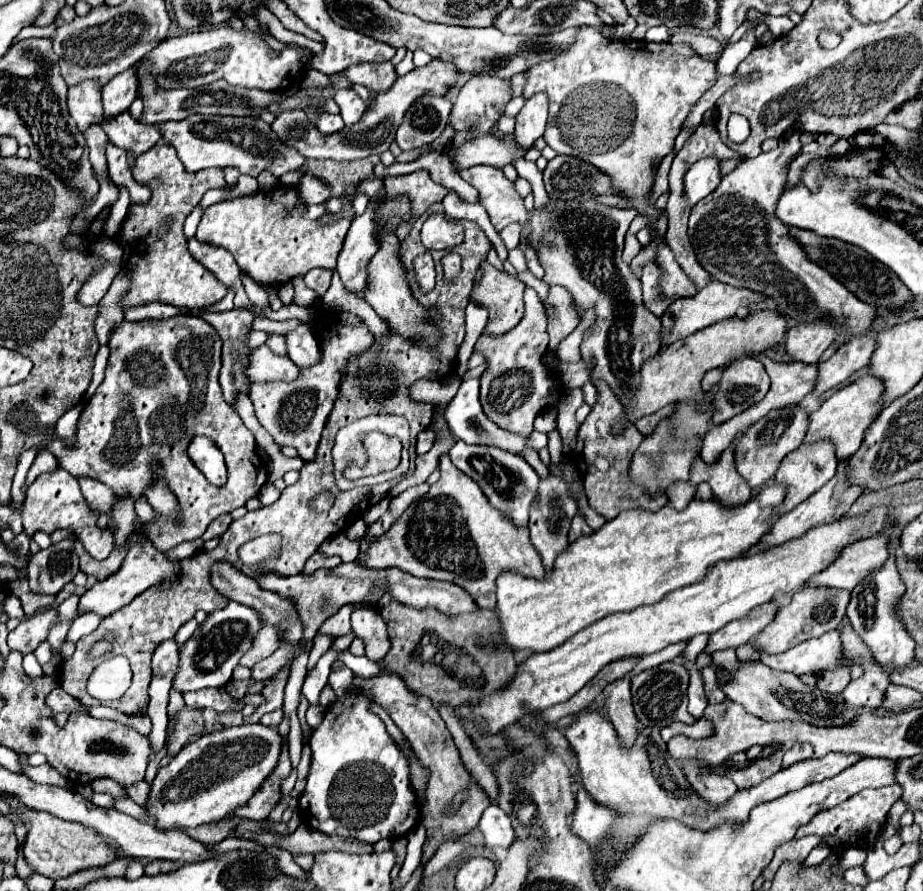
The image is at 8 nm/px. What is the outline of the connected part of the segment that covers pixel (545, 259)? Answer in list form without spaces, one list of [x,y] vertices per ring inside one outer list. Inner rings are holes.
[[[474,166],[458,174],[478,190],[478,204],[484,206],[498,232],[510,222],[518,222],[526,230],[526,240],[538,254],[548,286],[566,286],[578,302],[580,316],[590,306],[596,308],[598,320],[594,328],[584,334],[580,346],[582,358],[594,362],[592,380],[602,378],[618,400],[626,398],[626,394],[638,386],[642,362],[650,356],[654,358],[660,350],[660,320],[644,308],[640,280],[630,274],[630,266],[622,260],[624,236],[638,212],[634,208],[620,210],[600,204],[594,194],[582,194],[572,200],[548,200],[540,210],[528,212],[514,184],[500,168]]]

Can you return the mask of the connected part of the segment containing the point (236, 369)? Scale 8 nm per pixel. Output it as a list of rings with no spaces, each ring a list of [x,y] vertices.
[[[230,310],[230,312],[202,312],[202,318],[214,326],[222,340],[222,370],[220,386],[228,404],[234,404],[234,392],[246,392],[248,378],[242,374],[246,368],[248,348],[244,336],[250,330],[254,314],[248,310]]]

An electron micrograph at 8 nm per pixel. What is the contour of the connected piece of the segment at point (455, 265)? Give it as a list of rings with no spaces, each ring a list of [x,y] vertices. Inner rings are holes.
[[[450,252],[450,254],[442,260],[442,264],[444,264],[444,274],[446,274],[446,278],[450,280],[450,278],[454,278],[454,274],[458,274],[458,270],[460,270],[460,256],[458,256],[456,252]]]

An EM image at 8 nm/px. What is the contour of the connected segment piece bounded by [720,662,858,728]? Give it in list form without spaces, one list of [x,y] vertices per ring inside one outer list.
[[[744,662],[736,674],[730,674],[732,680],[728,684],[720,684],[722,692],[744,706],[744,710],[762,720],[802,720],[812,726],[832,728],[846,726],[856,720],[858,712],[850,704],[846,704],[840,694],[828,694],[818,688],[806,686],[796,674],[780,672],[764,666],[762,662]]]

